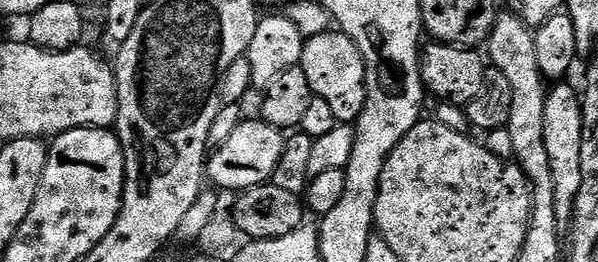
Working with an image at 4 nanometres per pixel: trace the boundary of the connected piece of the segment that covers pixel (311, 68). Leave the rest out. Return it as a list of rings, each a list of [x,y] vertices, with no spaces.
[[[329,32],[307,39],[300,57],[302,72],[310,80],[313,95],[330,103],[337,123],[352,124],[360,117],[366,104],[366,68],[362,52],[345,34]]]

